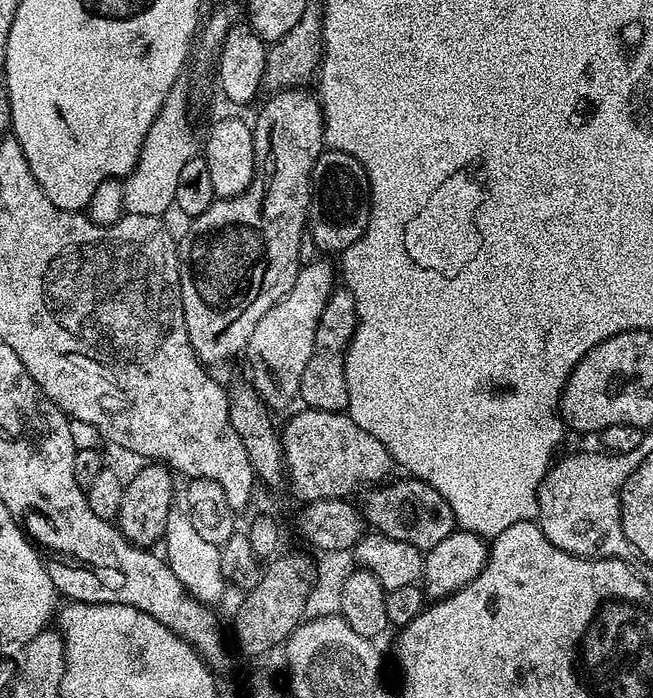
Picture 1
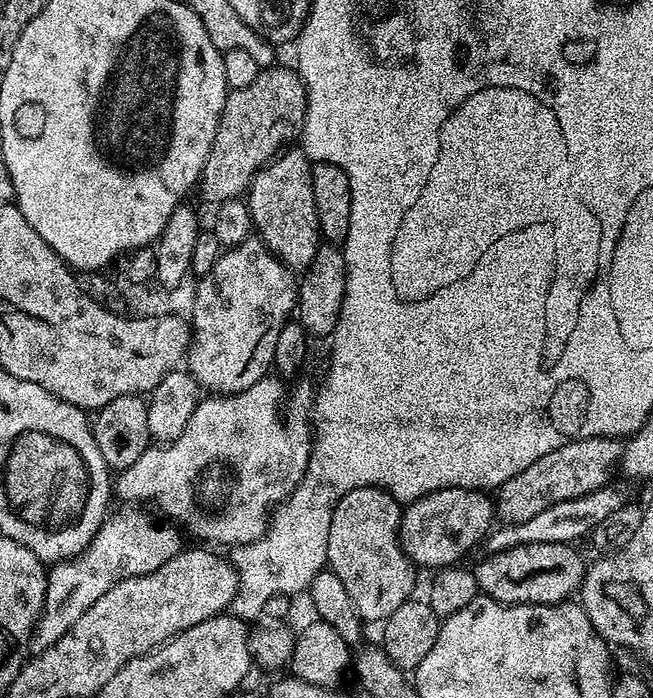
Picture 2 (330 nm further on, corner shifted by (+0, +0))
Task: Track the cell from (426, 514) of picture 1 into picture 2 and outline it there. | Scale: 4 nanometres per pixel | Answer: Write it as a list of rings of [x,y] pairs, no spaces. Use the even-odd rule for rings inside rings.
[[[534,542],[519,544],[501,552],[488,552],[485,560],[480,560],[474,565],[476,587],[483,595],[500,604],[563,604],[579,593],[580,584],[584,581],[586,560],[572,548],[575,547],[571,543]]]

